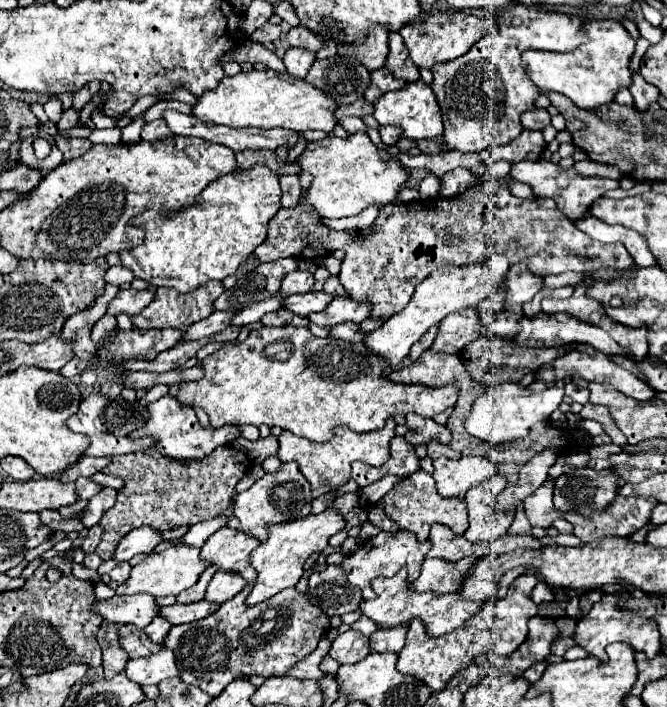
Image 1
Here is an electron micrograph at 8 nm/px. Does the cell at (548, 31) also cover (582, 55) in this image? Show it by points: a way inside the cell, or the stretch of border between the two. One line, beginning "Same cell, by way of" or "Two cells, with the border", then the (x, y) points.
Two cells, with the border (538, 88), (528, 77), (522, 65), (522, 53), (530, 49), (548, 50), (551, 52), (572, 51), (578, 45), (588, 41), (584, 25)

